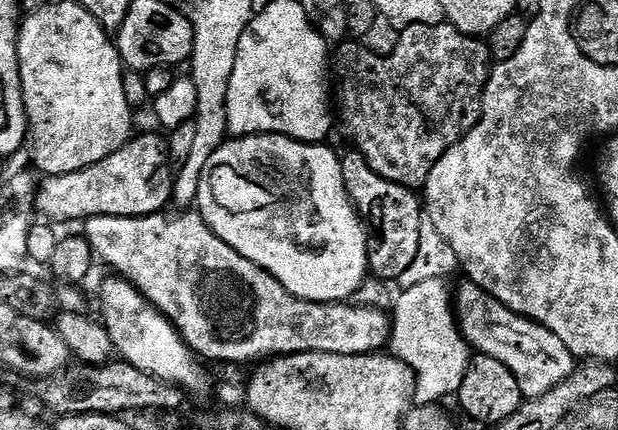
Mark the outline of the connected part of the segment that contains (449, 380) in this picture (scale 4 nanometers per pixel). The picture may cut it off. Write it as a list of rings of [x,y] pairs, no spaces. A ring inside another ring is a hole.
[[[447,279],[423,280],[421,284],[414,284],[412,288],[402,290],[394,304],[394,312],[390,314],[391,331],[388,343],[391,355],[404,363],[412,373],[414,383],[413,401],[420,406],[441,403],[442,398],[457,395],[464,372],[470,367],[472,347],[466,342],[458,328],[456,315],[452,305],[452,290],[449,290]]]

